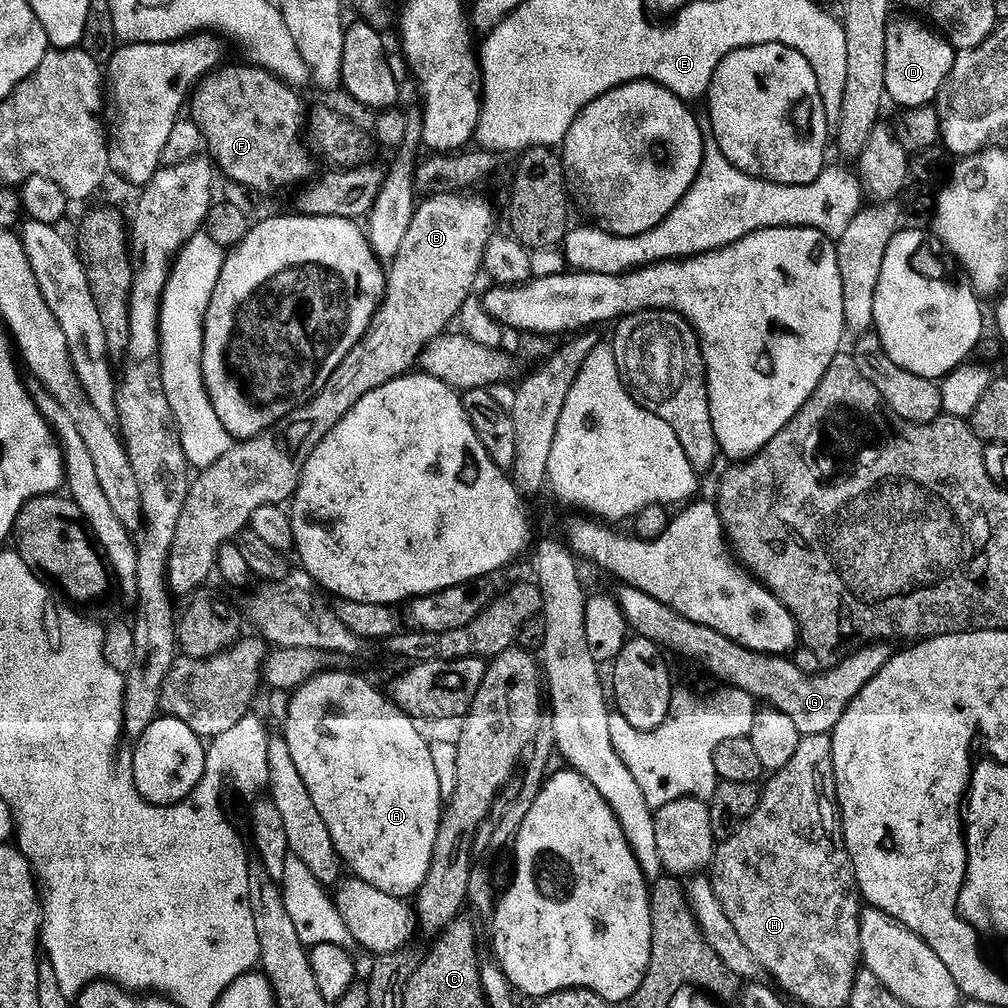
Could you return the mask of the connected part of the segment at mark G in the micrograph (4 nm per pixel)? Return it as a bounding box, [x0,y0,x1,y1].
[620,586,894,737]

